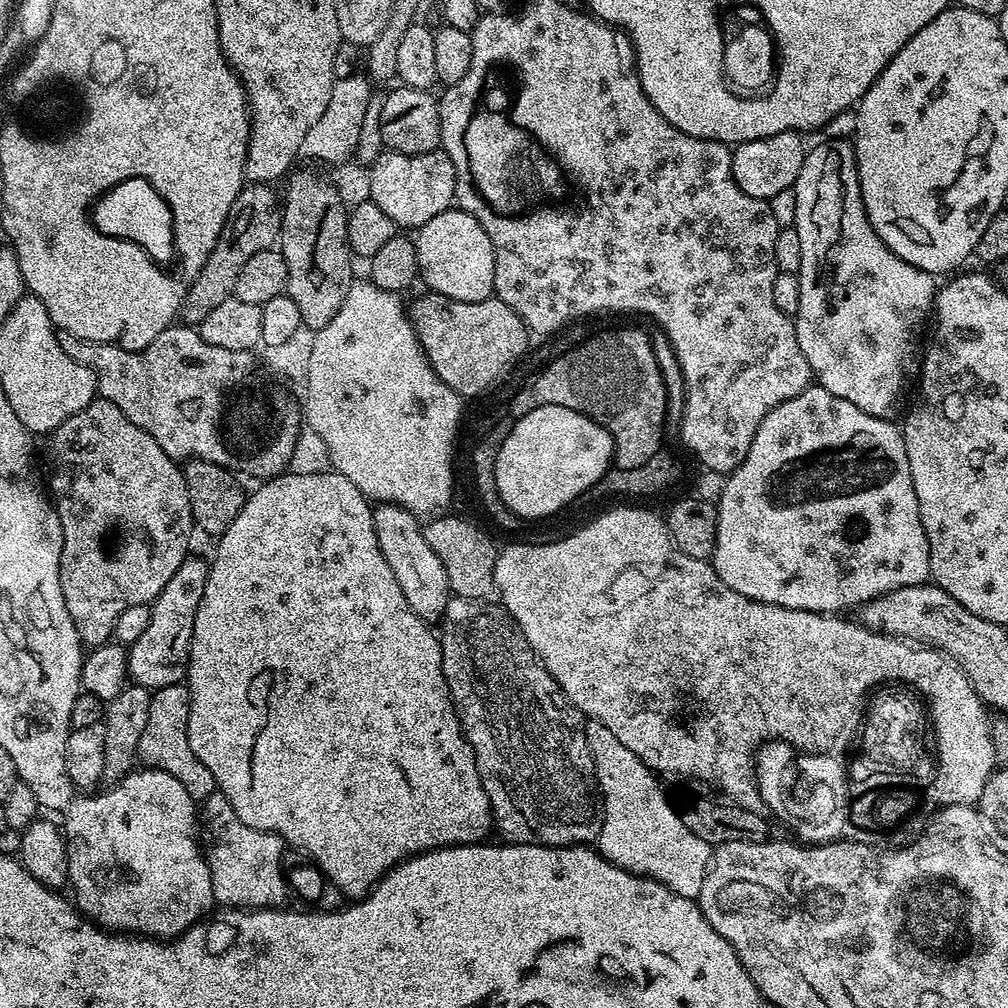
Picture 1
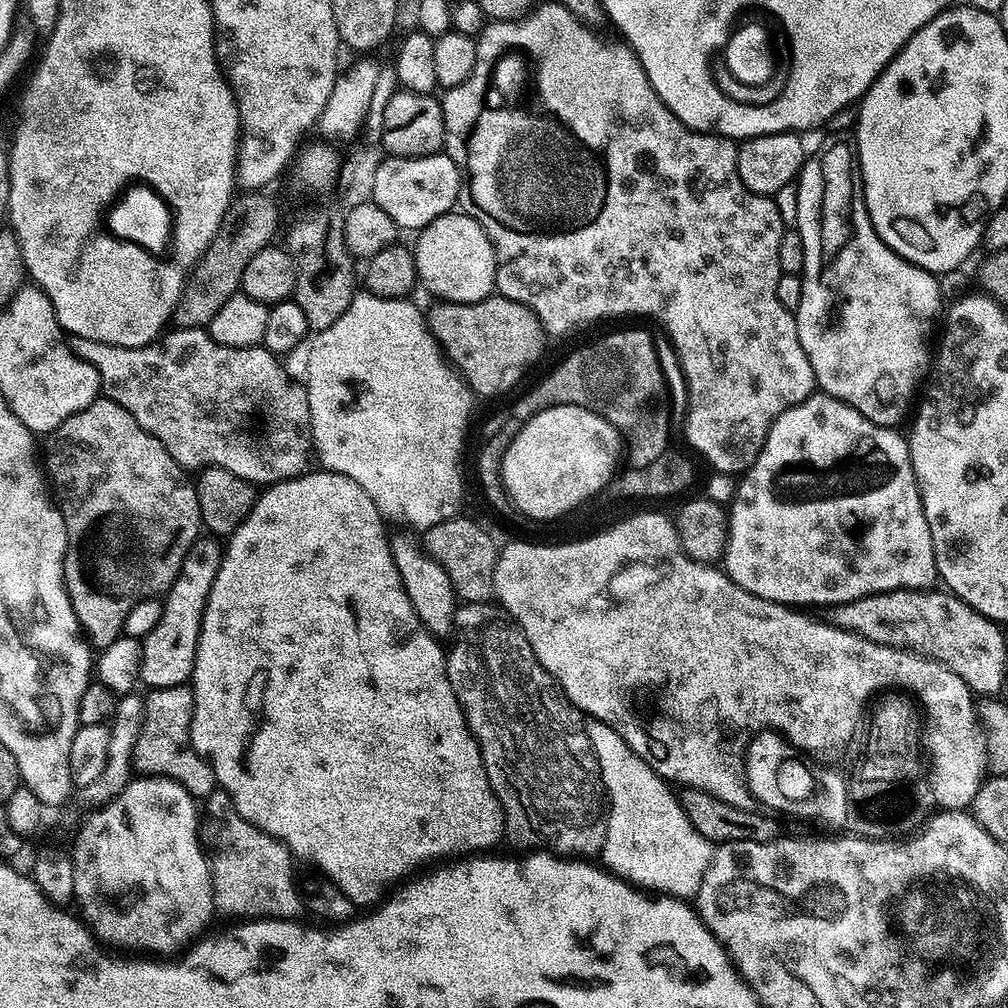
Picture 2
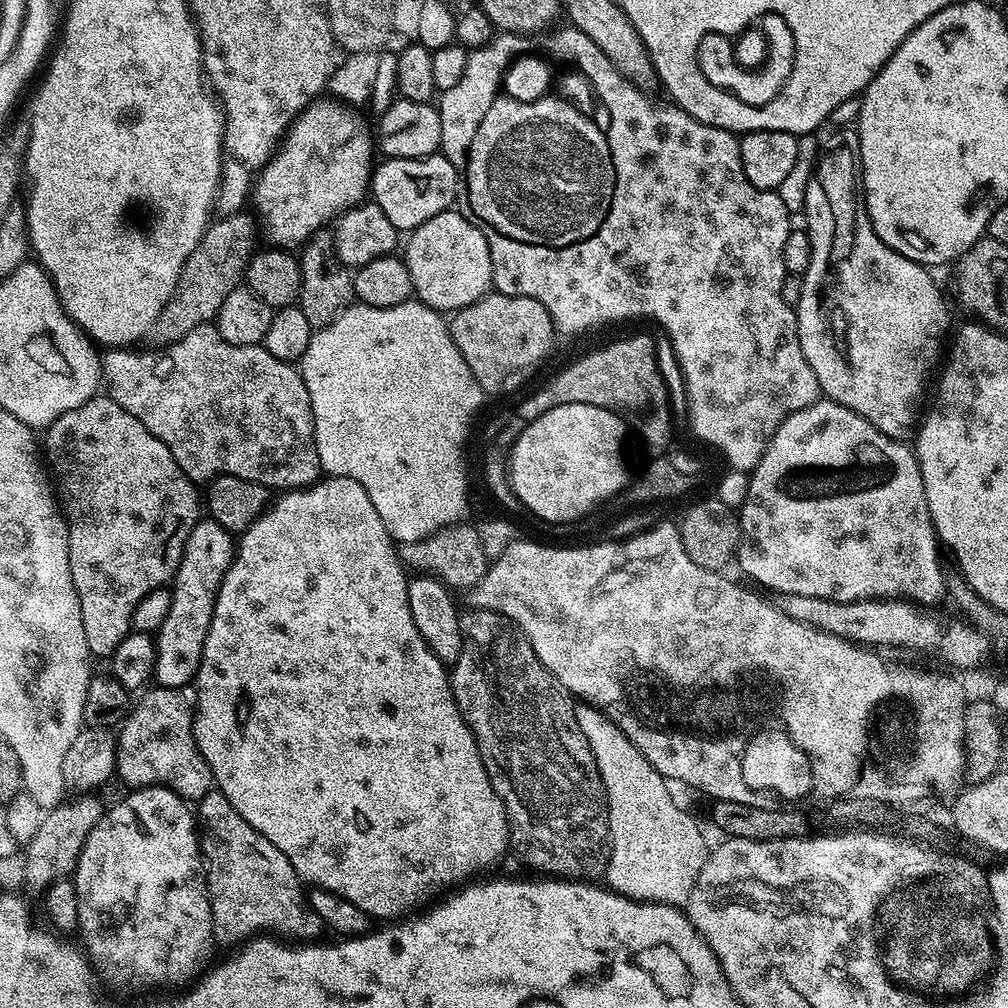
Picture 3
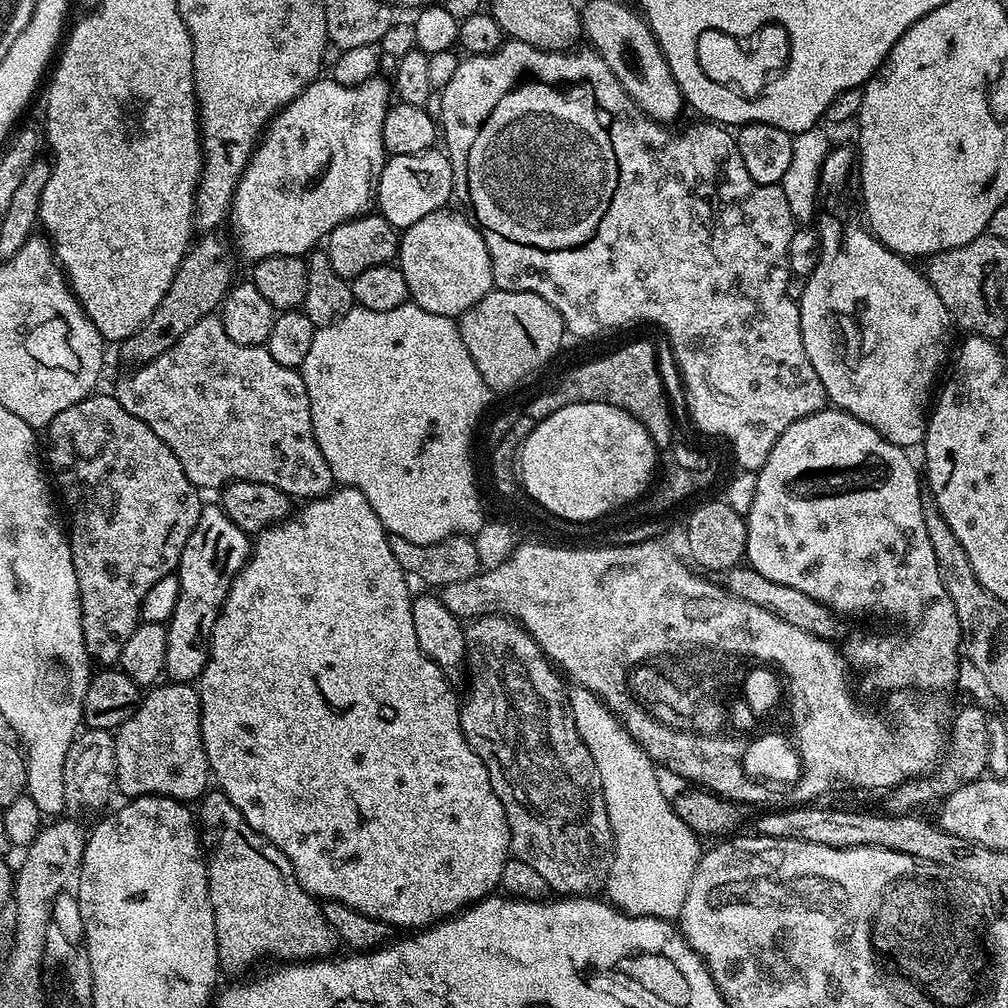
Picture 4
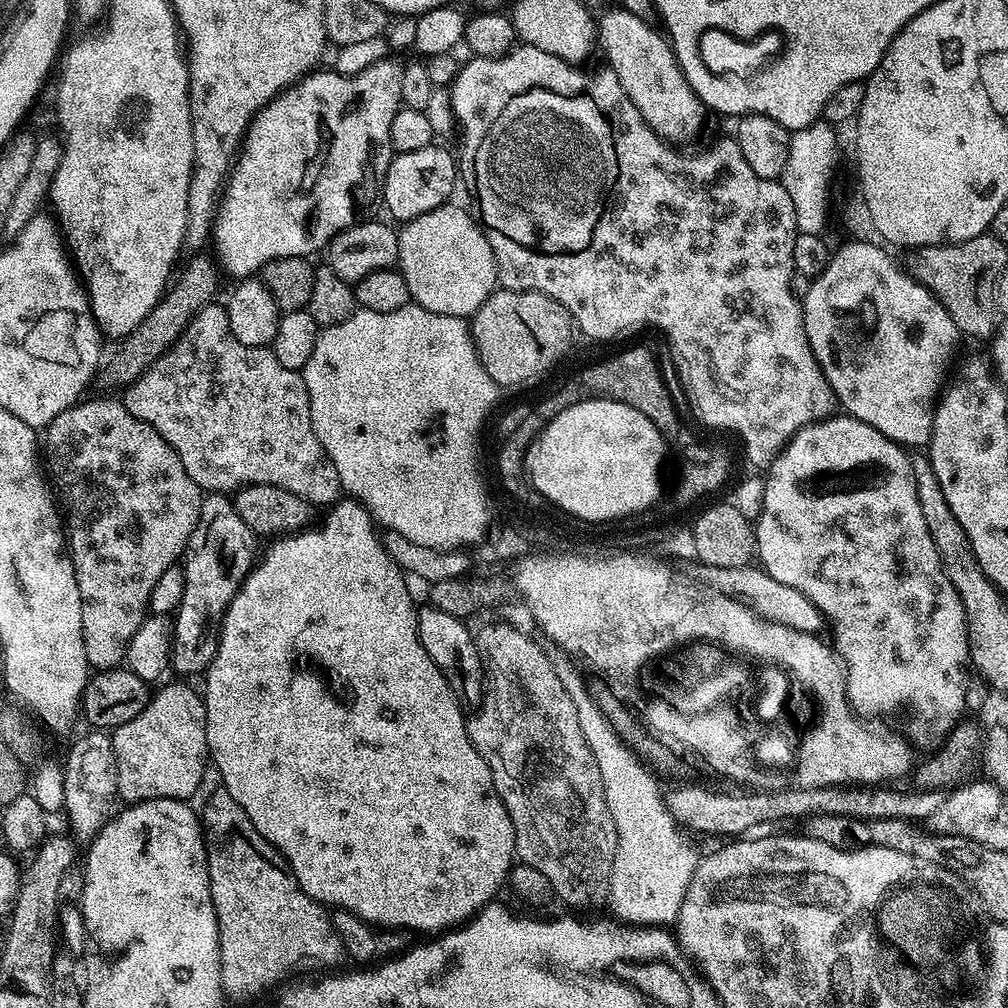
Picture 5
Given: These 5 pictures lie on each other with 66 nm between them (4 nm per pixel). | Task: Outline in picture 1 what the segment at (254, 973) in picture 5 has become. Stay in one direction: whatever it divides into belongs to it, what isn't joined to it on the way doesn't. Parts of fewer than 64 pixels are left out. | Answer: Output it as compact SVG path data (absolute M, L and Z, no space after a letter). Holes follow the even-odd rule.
M218 790L211 792L198 808L198 840L202 845L208 869L212 875L212 898L217 905L228 910L255 910L258 908L278 908L290 896L290 889L286 879L286 864L280 859L284 856L286 845L278 834L258 830L254 826L246 826L238 814L230 806L230 802Z

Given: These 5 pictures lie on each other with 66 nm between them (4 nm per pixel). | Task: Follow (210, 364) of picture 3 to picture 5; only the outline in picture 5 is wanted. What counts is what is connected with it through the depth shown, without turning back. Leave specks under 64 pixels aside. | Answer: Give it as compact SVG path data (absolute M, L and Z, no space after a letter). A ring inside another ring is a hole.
M209 302L193 316L186 330L148 369L122 392L122 402L134 418L142 418L182 458L186 474L201 490L232 494L249 484L282 486L313 506L331 506L341 499L342 489L334 462L324 454L312 429L306 382L300 372L286 370L271 347L242 346L230 330L223 303Z

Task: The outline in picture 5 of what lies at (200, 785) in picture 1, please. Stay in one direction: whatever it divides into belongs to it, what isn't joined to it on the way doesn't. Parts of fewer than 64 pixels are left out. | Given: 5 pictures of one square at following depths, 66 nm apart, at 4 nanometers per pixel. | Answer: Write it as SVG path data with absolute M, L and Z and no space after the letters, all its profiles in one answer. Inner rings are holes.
M168 684L151 697L148 705L132 721L118 725L111 733L116 765L118 766L119 799L124 802L141 800L187 801L204 780L204 767L210 764L206 742L206 706L203 695L188 684Z

